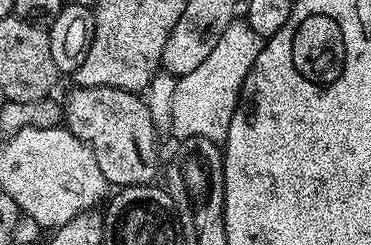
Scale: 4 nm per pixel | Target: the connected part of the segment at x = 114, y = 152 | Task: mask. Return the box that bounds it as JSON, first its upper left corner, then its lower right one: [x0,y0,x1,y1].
[65,87,160,188]

